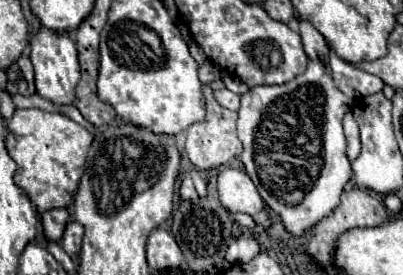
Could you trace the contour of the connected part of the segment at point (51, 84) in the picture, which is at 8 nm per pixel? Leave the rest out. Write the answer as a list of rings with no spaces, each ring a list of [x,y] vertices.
[[[40,29],[32,41],[32,65],[34,65],[34,81],[36,81],[36,93],[44,97],[46,101],[52,101],[54,105],[72,105],[76,97],[76,85],[80,81],[80,65],[78,65],[78,53],[74,41],[64,33],[56,35],[48,29]]]

